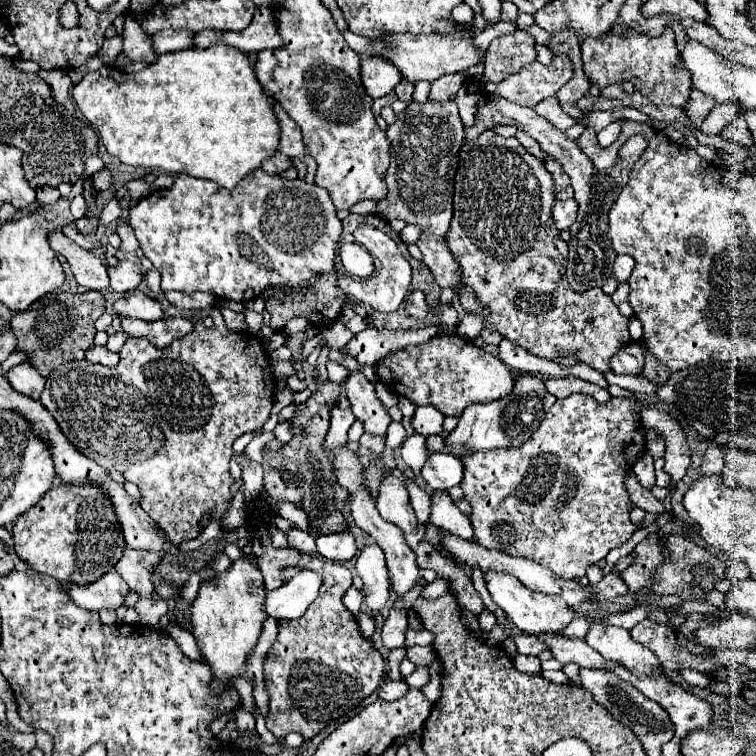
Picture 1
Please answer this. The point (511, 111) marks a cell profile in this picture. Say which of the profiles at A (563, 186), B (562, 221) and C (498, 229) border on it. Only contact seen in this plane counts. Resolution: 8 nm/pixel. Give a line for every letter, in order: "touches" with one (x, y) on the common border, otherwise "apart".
A: touches (564, 173)
B: touches (576, 212)
C: touches (568, 280)

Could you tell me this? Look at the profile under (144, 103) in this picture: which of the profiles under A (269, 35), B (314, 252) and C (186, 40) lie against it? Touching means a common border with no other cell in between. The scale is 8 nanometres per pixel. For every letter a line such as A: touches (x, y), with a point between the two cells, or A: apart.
A: touches (224, 45)
B: touches (217, 183)
C: touches (176, 50)

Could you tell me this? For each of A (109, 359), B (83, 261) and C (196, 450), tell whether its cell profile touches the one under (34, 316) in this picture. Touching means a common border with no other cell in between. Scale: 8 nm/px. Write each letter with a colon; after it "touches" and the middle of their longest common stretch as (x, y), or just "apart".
A: touches (86, 350)
B: touches (94, 289)
C: touches (63, 363)

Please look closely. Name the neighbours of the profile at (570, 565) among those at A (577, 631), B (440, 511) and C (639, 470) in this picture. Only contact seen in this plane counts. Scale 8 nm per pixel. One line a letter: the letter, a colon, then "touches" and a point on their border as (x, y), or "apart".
A: apart
B: touches (472, 528)
C: touches (637, 461)

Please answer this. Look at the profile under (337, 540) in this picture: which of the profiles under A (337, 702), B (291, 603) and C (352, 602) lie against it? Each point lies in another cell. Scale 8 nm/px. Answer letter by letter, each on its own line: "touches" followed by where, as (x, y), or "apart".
A: touches (328, 559)
B: apart
C: apart

